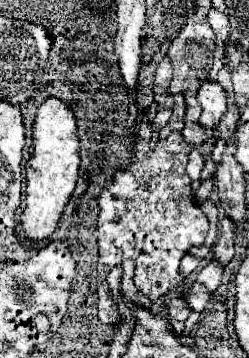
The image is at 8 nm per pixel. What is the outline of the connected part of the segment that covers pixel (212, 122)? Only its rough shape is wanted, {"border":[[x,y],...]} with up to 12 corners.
{"border":[[203,82],[197,94],[199,124],[213,130],[227,110],[225,90]]}

